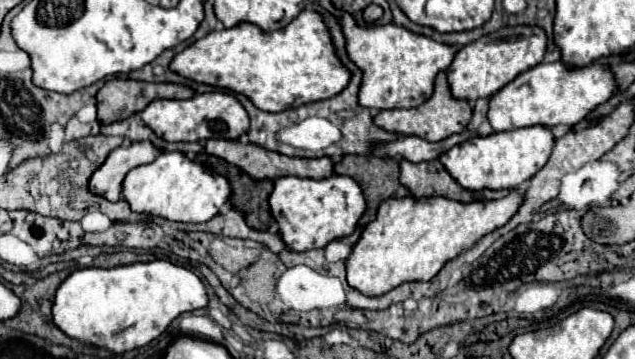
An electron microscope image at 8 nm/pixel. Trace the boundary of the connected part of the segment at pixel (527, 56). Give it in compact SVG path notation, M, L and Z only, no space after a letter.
M504 26L490 36L484 36L472 44L466 44L462 50L458 50L454 62L450 64L450 68L446 72L450 88L452 88L452 96L468 100L468 102L476 102L478 98L488 98L488 96L496 94L506 84L510 84L518 74L540 64L546 54L546 46L548 46L548 38L546 38L544 28L540 28L540 26Z

